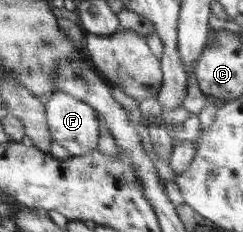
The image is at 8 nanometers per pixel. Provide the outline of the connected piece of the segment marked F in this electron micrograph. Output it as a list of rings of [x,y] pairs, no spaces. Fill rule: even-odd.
[[[57,90],[45,104],[45,113],[46,124],[48,124],[53,140],[66,148],[72,157],[97,148],[100,130],[99,118],[97,112],[87,102]]]

